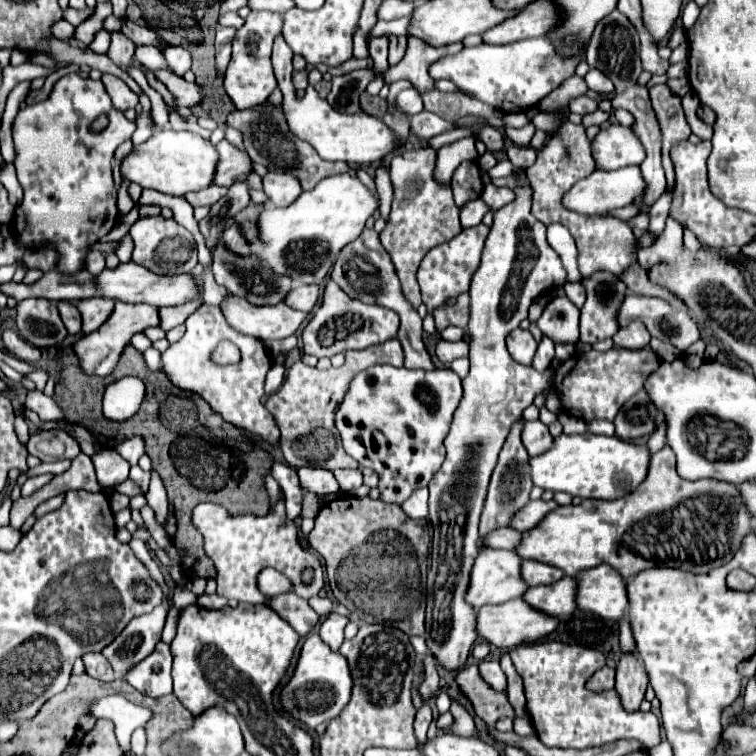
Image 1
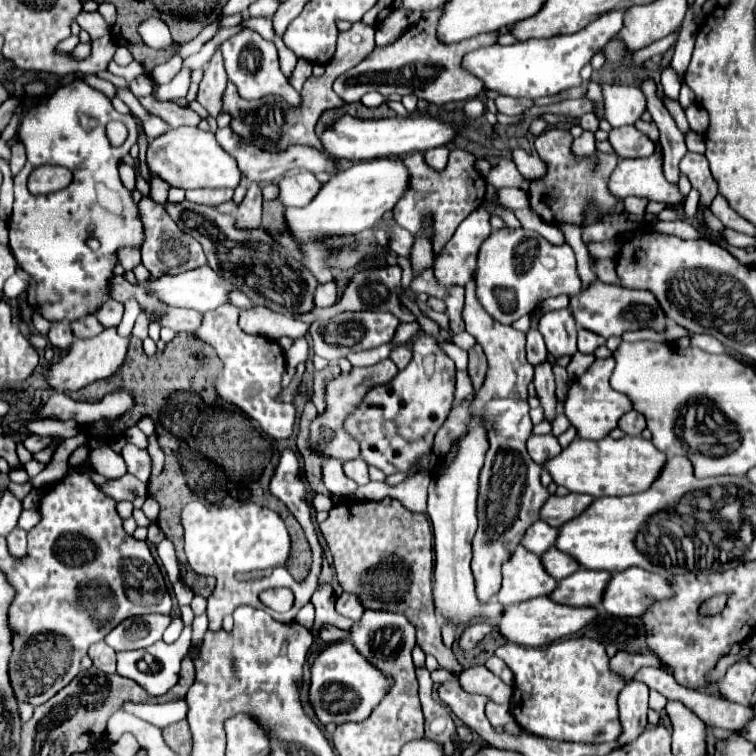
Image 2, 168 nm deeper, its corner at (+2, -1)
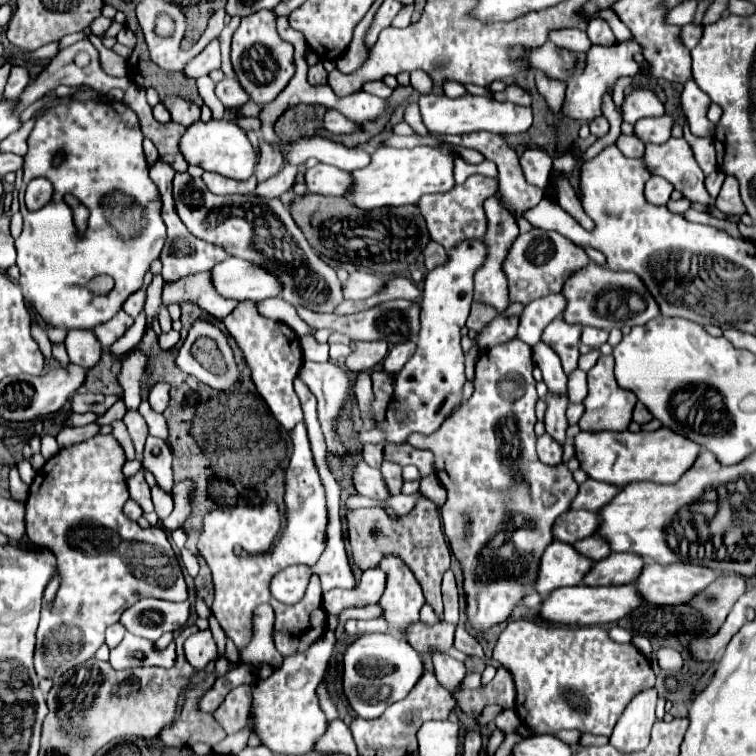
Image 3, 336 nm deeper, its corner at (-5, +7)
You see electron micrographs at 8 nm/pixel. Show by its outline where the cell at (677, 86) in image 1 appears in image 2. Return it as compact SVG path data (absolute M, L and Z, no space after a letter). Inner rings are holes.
M664 96L664 105L668 109L669 113L672 115L675 120L678 128L682 131L684 135L690 131L684 109L681 107L678 101L672 101L668 97Z

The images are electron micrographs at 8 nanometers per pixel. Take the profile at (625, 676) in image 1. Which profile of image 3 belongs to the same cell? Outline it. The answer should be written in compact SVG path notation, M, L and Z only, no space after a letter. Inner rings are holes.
M649 687L647 691L635 695L635 699L631 699L623 715L619 717L609 743L627 753L645 749L649 743L651 727L657 721L655 703L657 703L655 687Z

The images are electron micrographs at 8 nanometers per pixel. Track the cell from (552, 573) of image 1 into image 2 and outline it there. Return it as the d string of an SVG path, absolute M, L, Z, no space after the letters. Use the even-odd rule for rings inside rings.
M552 547L552 551L546 551L546 553L542 555L542 559L544 559L546 571L548 571L552 577L556 577L556 579L564 579L564 577L568 577L568 575L572 575L574 571L580 569L580 565L578 565L576 559L572 559L570 555L564 555L564 553L562 553L560 549L556 549L556 547Z

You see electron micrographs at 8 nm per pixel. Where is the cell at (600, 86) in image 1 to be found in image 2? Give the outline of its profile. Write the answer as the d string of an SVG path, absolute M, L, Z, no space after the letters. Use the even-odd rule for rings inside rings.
M604 85L606 121L612 127L634 125L646 111L646 97L638 87Z

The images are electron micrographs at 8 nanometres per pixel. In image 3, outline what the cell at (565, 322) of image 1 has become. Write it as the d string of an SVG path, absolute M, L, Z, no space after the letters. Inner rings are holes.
M561 317L553 319L541 337L561 359L565 373L569 375L573 369L577 369L579 359L579 339L581 339L581 325L571 325L563 321Z

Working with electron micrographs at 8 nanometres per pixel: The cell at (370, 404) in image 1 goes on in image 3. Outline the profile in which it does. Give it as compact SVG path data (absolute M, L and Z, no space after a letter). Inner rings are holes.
M463 241L449 253L443 267L427 273L421 301L421 329L417 351L399 371L395 379L395 393L387 407L385 441L403 445L411 433L431 435L437 431L445 415L459 405L461 387L465 383L465 365L461 349L461 327L467 321L473 295L473 273L481 267L485 247L481 241Z

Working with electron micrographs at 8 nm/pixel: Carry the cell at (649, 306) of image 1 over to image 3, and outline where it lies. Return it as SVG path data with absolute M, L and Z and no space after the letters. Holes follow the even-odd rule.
M591 263L587 269L571 275L565 281L563 295L567 297L567 309L563 311L563 319L567 323L581 323L609 331L609 329L621 329L623 325L629 325L629 321L631 327L643 325L659 315L659 305L655 303L655 299L635 273L623 273L623 271L617 273L597 263Z

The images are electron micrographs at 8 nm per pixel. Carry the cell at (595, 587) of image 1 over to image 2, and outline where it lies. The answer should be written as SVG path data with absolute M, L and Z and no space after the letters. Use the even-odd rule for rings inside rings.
M630 567L628 571L614 573L608 591L604 593L606 613L616 617L640 617L660 599L670 599L674 595L670 577L650 573L640 567Z

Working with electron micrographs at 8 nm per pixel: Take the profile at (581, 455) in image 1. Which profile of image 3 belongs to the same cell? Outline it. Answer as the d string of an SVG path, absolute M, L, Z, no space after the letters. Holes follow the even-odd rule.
M667 427L657 431L601 431L585 433L581 431L575 437L575 457L581 469L595 481L611 483L623 487L633 481L653 481L653 483L675 483L683 475L699 453L699 445L673 433Z

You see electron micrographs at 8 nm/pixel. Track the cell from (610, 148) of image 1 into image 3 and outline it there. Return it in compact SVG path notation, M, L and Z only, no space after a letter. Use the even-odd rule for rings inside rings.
M661 115L661 117L647 117L647 119L639 119L639 123L635 123L633 127L633 135L647 143L665 143L671 137L671 125L673 119L669 115Z

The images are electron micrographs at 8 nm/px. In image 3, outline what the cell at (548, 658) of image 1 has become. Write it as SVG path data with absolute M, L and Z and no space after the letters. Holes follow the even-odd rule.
M515 619L501 631L493 649L493 657L503 663L517 687L515 709L521 721L537 733L553 733L559 729L577 729L593 735L611 735L619 715L627 703L643 689L655 685L655 673L651 663L631 645L615 643L609 639L605 627L553 627L537 621Z

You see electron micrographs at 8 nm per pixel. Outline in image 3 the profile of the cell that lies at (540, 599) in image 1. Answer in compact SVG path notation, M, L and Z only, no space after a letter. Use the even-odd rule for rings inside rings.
M611 553L607 559L593 563L591 571L583 577L583 583L585 585L627 585L637 579L639 571L643 569L643 563L645 561L635 553Z

